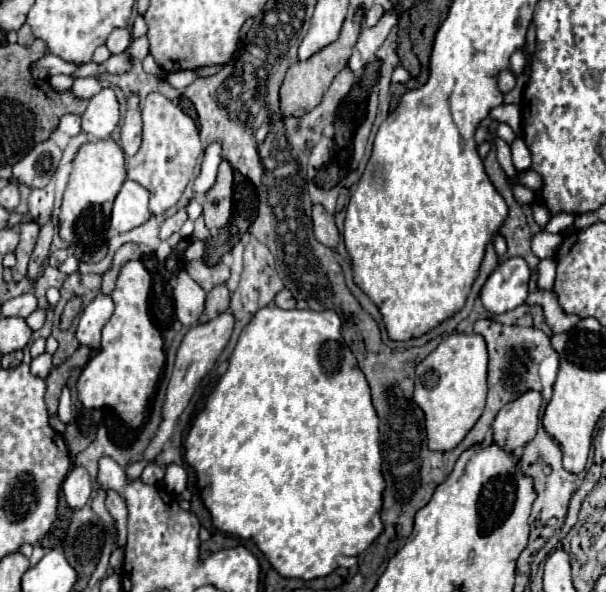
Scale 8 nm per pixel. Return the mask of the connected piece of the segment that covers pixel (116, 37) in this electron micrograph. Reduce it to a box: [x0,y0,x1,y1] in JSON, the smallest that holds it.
[105,28,130,53]

